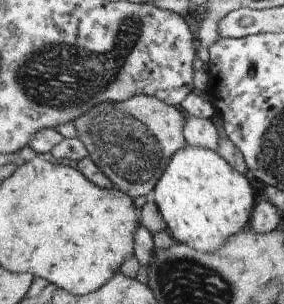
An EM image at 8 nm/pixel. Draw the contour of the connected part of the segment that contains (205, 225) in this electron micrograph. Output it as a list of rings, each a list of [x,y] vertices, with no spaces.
[[[187,146],[169,161],[150,198],[177,241],[203,253],[215,253],[230,235],[244,230],[257,202],[247,175],[233,169],[216,150]]]

